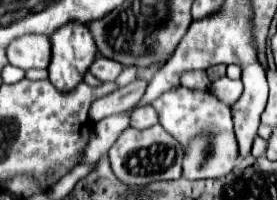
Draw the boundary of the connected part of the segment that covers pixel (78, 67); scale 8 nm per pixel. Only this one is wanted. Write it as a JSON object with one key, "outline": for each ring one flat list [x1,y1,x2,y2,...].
{"outline":[[66,23,50,37,52,59,48,65,48,79,60,91,70,91,82,83,84,73,96,59,98,51,94,39,84,23]]}

